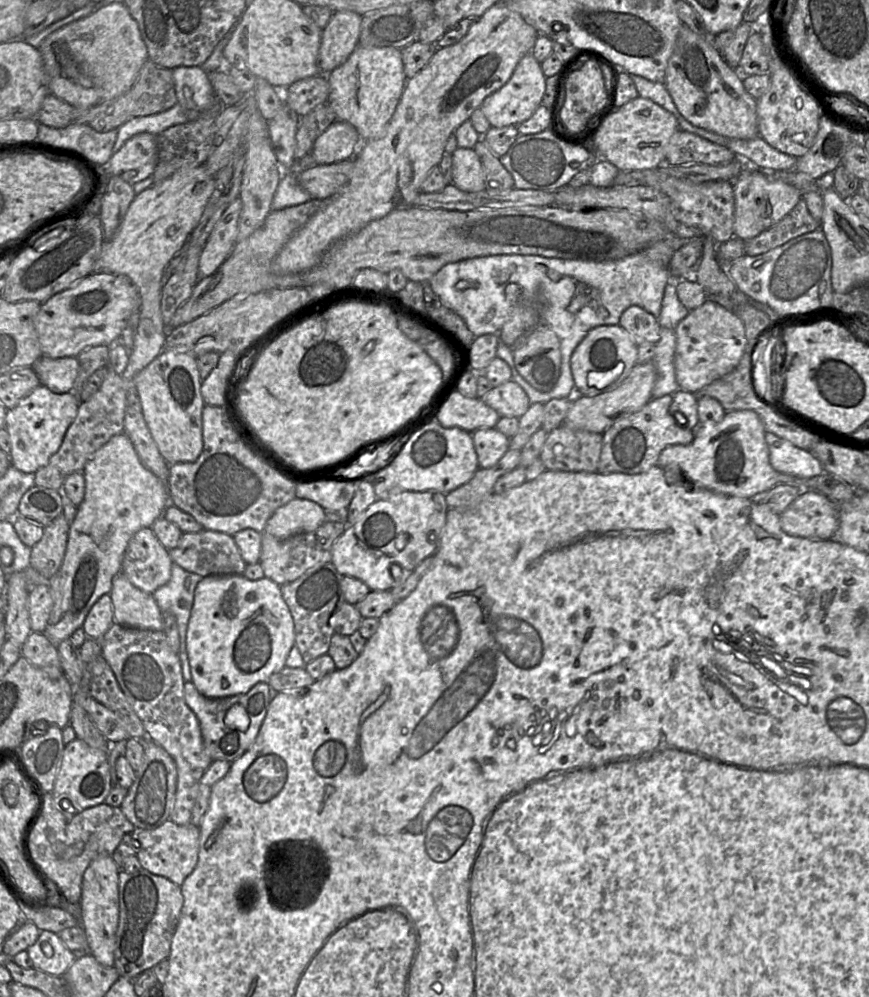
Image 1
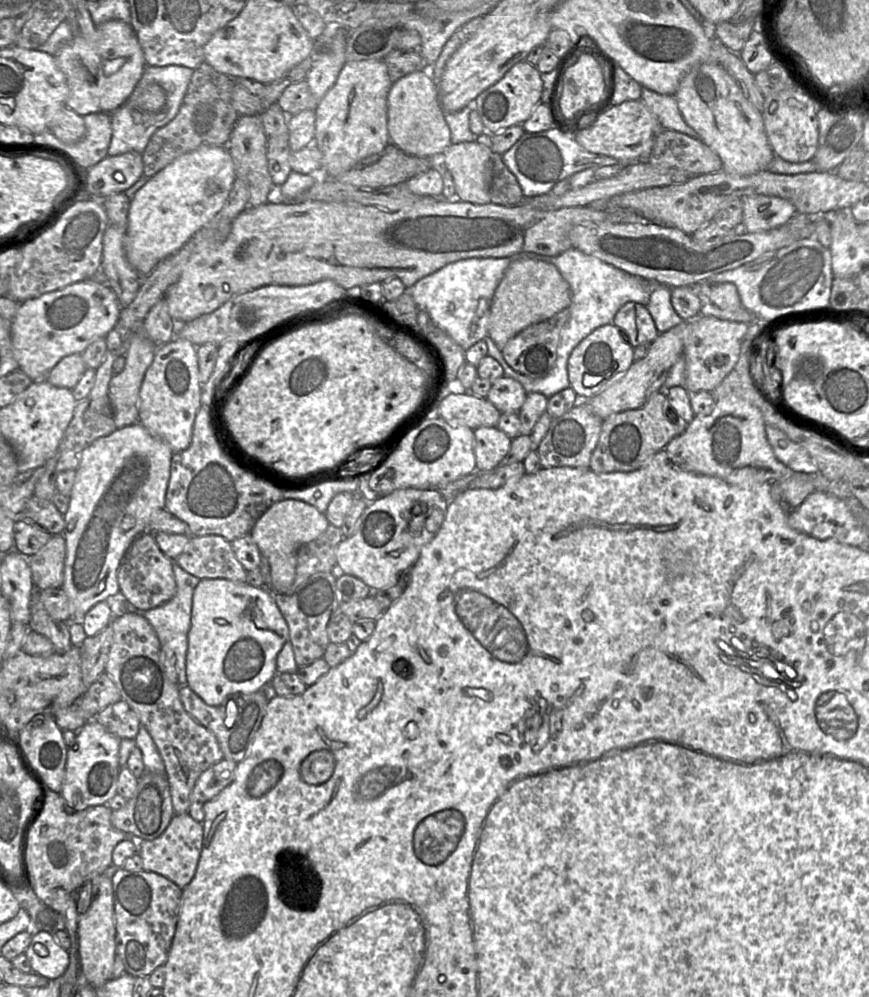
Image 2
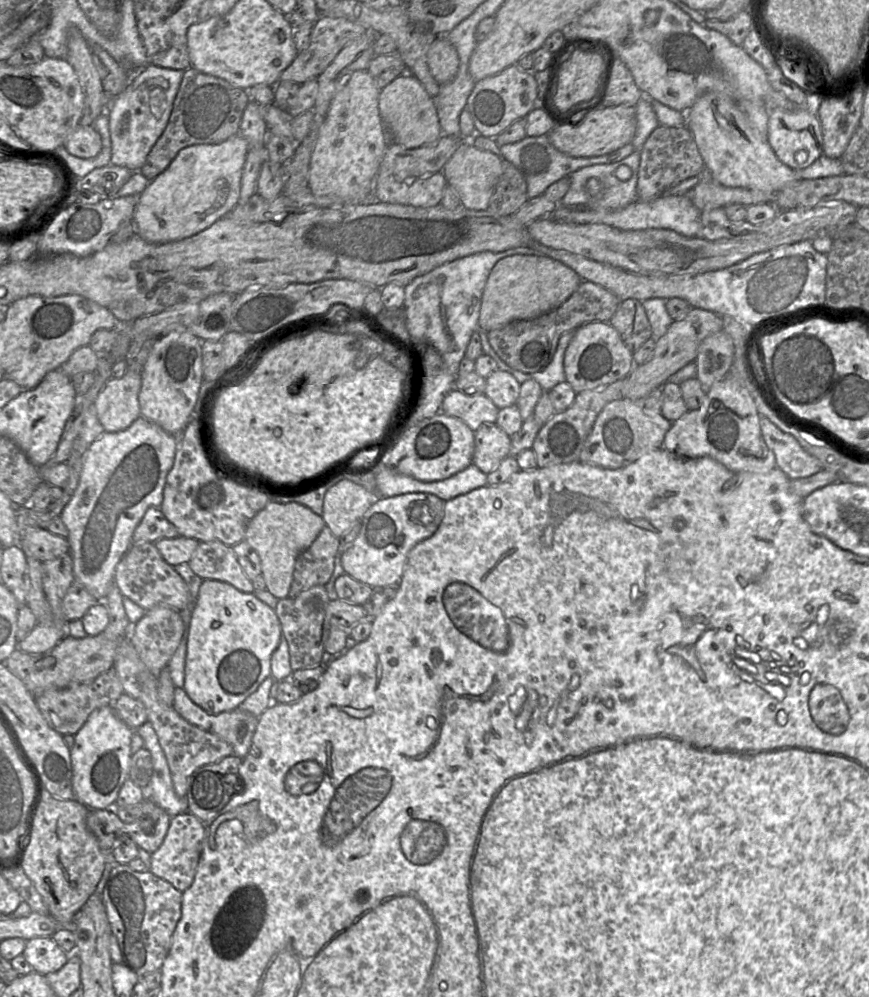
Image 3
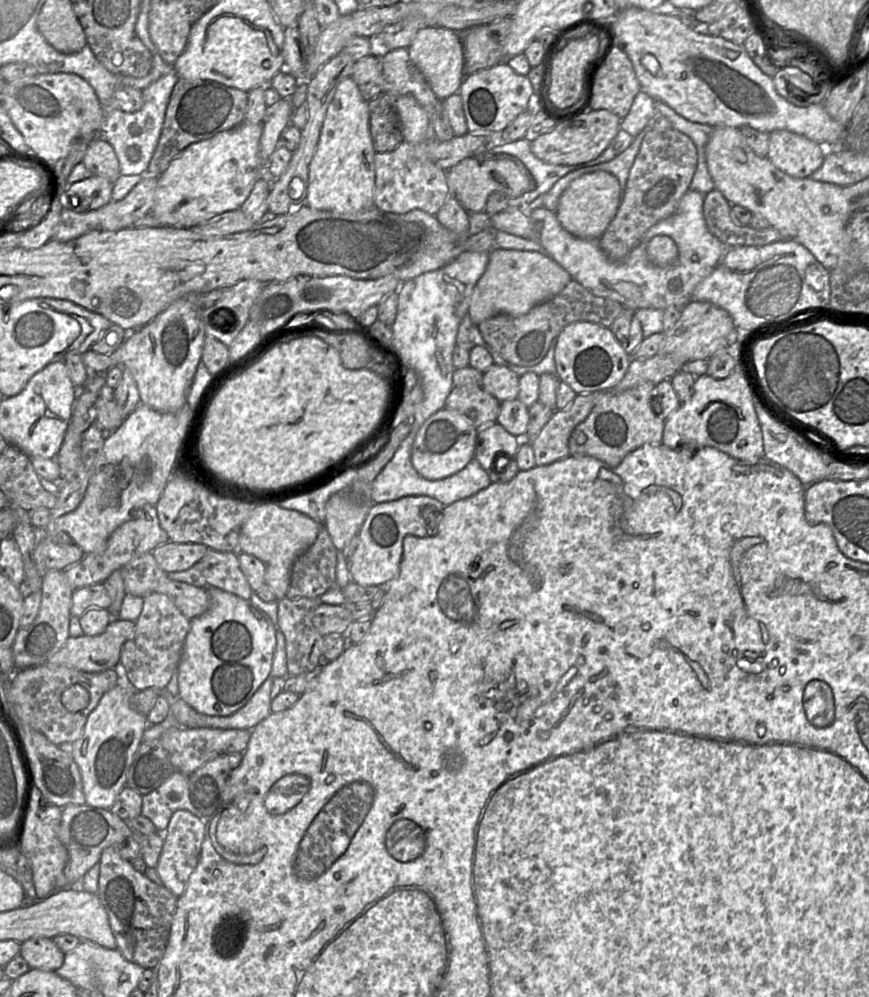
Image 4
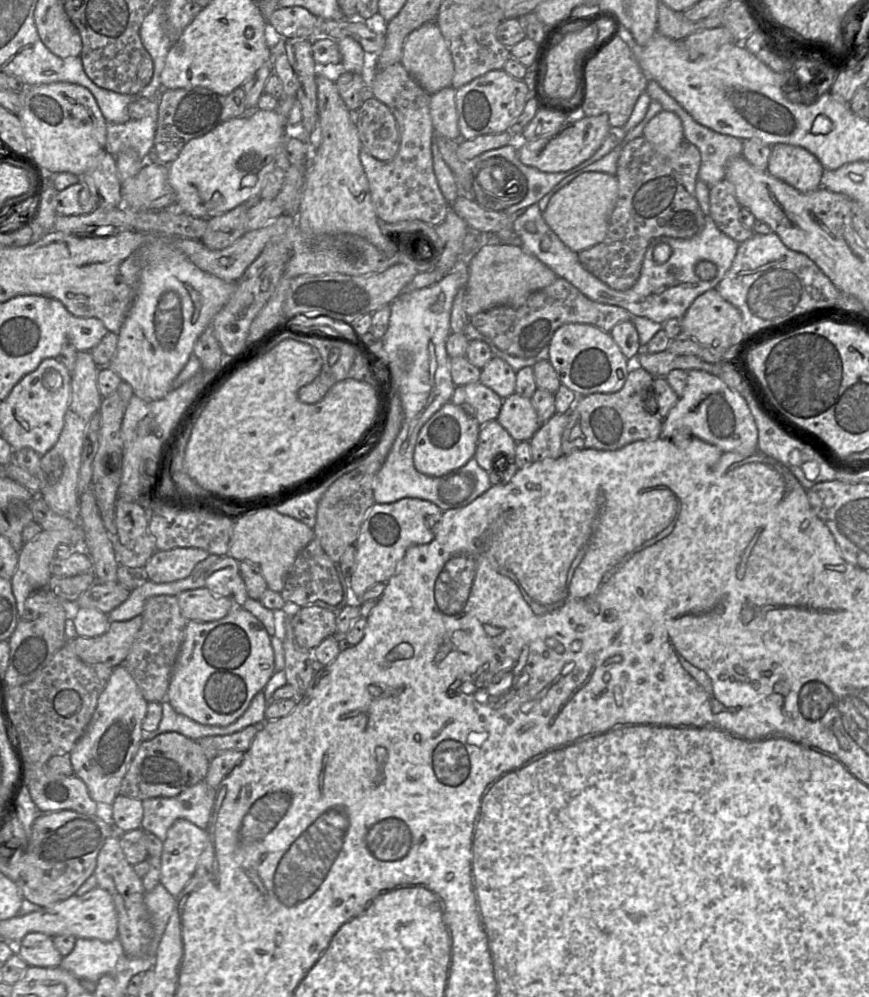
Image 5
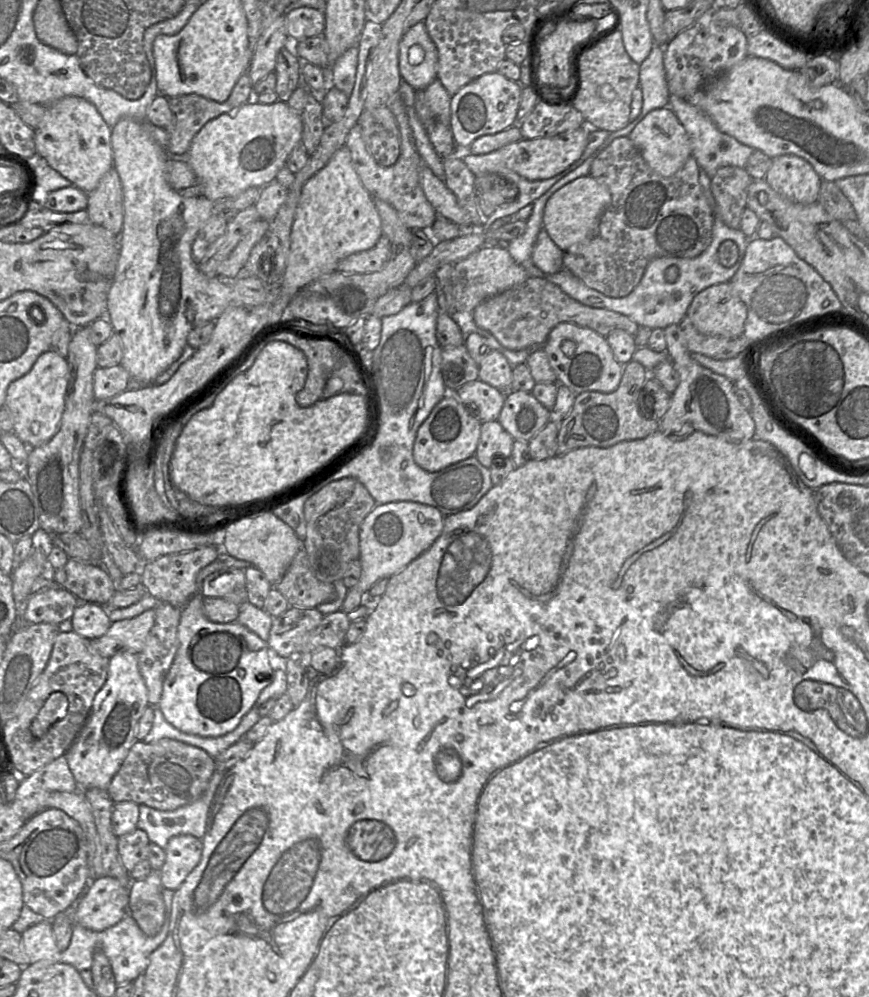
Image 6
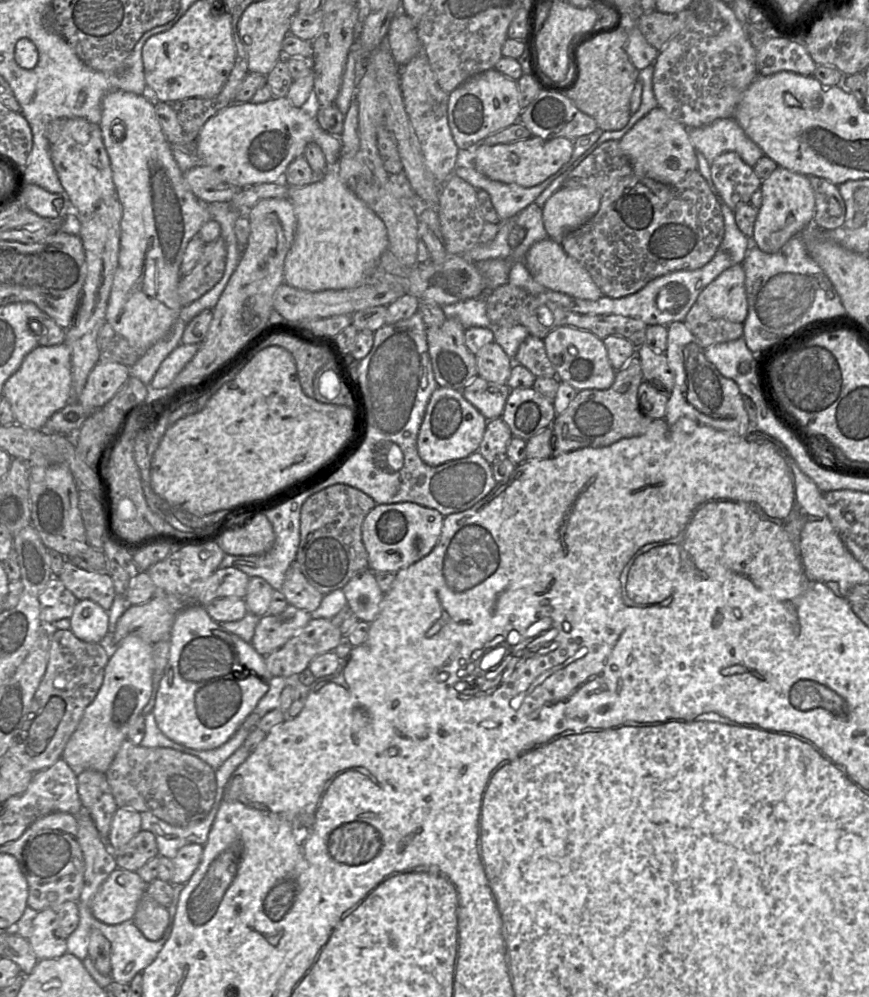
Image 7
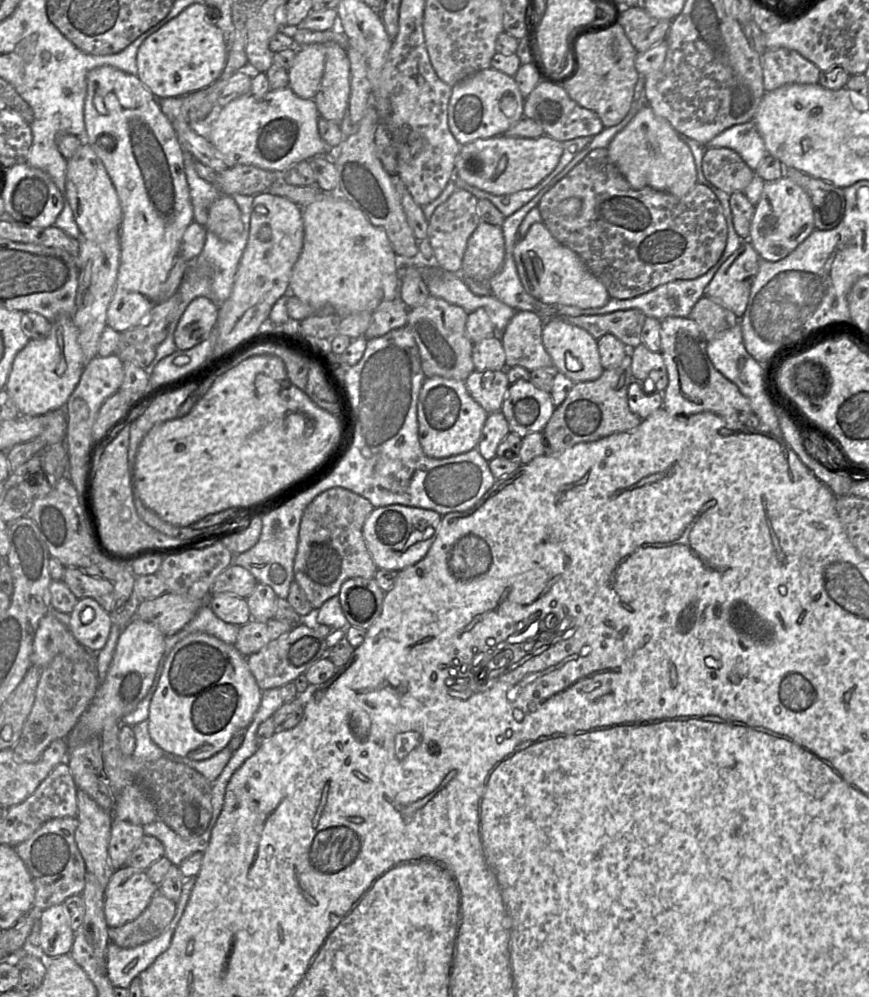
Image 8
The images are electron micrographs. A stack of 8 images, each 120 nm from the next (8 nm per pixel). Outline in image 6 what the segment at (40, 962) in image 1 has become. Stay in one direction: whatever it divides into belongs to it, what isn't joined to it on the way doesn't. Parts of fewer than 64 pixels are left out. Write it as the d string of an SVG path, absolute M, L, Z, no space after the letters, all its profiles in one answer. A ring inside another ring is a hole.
M41 920L22 933L23 944L30 963L61 962L51 920Z

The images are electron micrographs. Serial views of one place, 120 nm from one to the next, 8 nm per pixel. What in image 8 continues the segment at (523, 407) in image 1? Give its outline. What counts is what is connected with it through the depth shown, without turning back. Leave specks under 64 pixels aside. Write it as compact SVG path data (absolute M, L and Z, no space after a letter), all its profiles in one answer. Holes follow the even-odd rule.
M499 334L473 343L472 361L476 371L506 370L505 352Z

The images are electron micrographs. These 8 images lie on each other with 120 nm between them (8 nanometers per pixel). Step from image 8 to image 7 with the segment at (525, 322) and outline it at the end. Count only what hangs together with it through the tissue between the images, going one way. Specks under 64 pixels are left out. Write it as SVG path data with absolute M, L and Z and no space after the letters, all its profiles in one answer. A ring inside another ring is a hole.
M536 336L526 337L513 361L526 367L535 377L556 377L556 370L546 354L544 341Z

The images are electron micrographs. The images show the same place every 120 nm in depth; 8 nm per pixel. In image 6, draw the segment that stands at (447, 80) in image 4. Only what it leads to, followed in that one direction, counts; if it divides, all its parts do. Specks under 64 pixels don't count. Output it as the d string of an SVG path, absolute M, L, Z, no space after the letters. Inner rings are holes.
M424 22L412 26L399 43L399 71L415 91L425 90L437 79L438 51Z

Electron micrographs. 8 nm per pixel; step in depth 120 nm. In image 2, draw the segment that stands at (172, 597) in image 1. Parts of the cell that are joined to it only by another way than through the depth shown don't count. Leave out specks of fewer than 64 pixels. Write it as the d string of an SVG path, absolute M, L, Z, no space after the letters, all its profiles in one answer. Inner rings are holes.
M175 562L173 563L173 572L176 581L176 593L174 597L162 605L142 613L155 630L160 641L160 647L169 647L173 651L176 657L178 684L181 686L187 683L186 654L188 649L188 632L191 624L193 593L200 579L187 573Z

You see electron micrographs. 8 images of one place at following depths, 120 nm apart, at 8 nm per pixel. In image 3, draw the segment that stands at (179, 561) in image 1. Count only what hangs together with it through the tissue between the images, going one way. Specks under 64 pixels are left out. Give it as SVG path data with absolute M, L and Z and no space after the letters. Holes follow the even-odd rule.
M220 541L199 542L188 565L203 580L228 583L243 593L254 592L252 581L243 572L233 547Z

